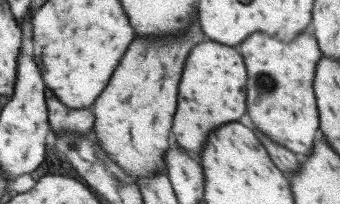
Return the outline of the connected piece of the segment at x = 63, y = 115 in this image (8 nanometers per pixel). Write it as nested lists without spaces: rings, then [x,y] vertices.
[[[48,88],[44,89],[44,100],[51,137],[56,132],[72,132],[76,136],[84,136],[92,131],[94,116],[88,109],[70,110],[66,108],[54,98],[54,94]]]

